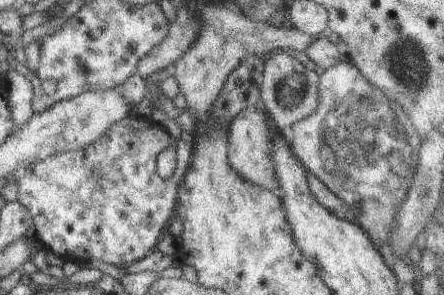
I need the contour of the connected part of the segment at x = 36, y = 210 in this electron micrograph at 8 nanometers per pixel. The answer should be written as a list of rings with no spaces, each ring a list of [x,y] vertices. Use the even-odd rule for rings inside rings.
[[[145,115],[144,118],[124,117],[124,120],[112,125],[110,129],[102,134],[100,138],[96,139],[94,143],[90,143],[84,146],[84,148],[80,148],[80,150],[53,154],[52,156],[46,157],[44,160],[40,160],[40,162],[34,162],[30,168],[21,172],[18,179],[17,200],[20,201],[20,204],[22,204],[24,208],[28,208],[28,212],[32,214],[32,221],[34,223],[34,228],[36,228],[34,235],[35,239],[40,241],[47,251],[56,252],[60,258],[64,260],[71,259],[76,263],[83,264],[83,266],[86,266],[93,260],[96,260],[96,262],[100,260],[100,262],[104,262],[104,264],[114,264],[117,268],[122,269],[124,266],[132,265],[150,255],[153,252],[153,248],[157,246],[162,238],[162,234],[169,220],[175,214],[177,194],[190,166],[193,148],[193,144],[185,142],[182,139],[174,140],[172,135],[164,129],[162,125],[156,123],[148,115]],[[170,144],[174,144],[177,150],[176,170],[174,170],[174,174],[171,178],[161,178],[158,176],[158,173],[155,172],[154,164],[160,152],[166,150]]]

